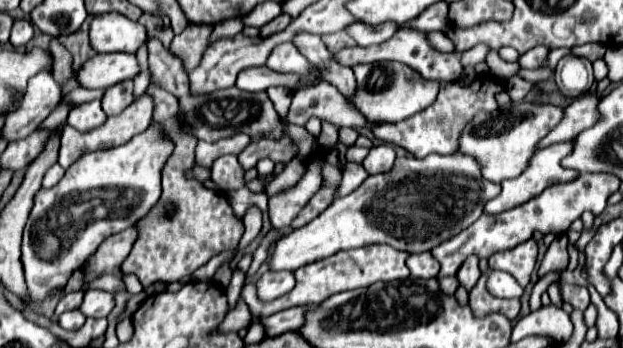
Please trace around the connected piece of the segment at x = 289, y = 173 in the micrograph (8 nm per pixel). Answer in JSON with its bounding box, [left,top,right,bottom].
[265,161,305,196]

